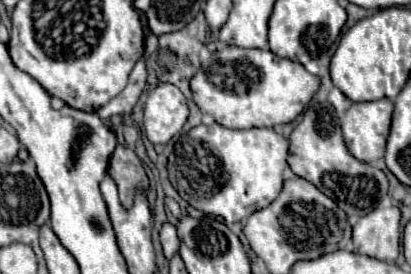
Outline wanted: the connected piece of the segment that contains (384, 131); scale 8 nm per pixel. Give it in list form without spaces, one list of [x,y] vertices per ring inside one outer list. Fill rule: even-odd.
[[[388,98],[350,106],[342,118],[342,132],[344,142],[354,158],[368,164],[384,158],[392,110],[394,106]]]

